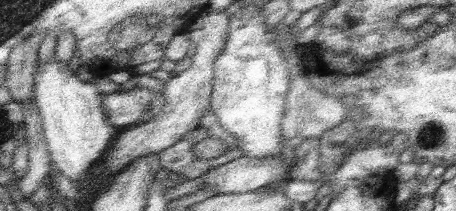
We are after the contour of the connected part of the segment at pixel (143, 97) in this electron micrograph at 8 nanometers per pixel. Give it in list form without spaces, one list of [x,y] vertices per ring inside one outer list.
[[[135,88],[132,91],[109,93],[106,99],[107,120],[117,127],[135,124],[145,113],[152,101],[152,92],[149,89]]]

